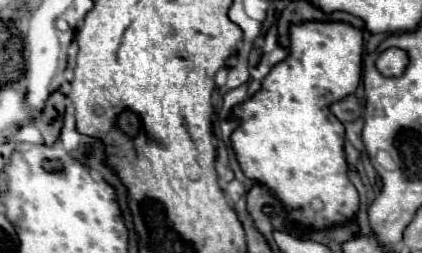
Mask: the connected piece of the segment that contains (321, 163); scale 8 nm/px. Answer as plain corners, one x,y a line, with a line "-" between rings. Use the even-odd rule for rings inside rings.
306,22
306,24
296,24
294,28
290,28
290,42
292,44
290,44
288,58
284,62
276,64
270,70
270,74
264,78
262,90
256,92
246,104
242,104
242,108
238,108
238,120
242,120
242,124
238,126
238,132
234,132
234,136
232,136
232,146
236,148
236,156
238,156
238,162
244,170
244,174
252,180
262,180
262,184
266,184
266,188
270,188
270,192
274,192
278,196
278,200
284,204
284,208
288,212
288,226
296,226
302,232
306,232
306,230
319,231
332,226
332,224
340,224
342,220
352,220
358,212
358,192
348,180
348,164
346,164
346,154
344,154
344,126
328,110
328,106
332,102
346,98
348,94
354,94
360,84
364,54
363,31
350,26
350,24
344,24
344,22

